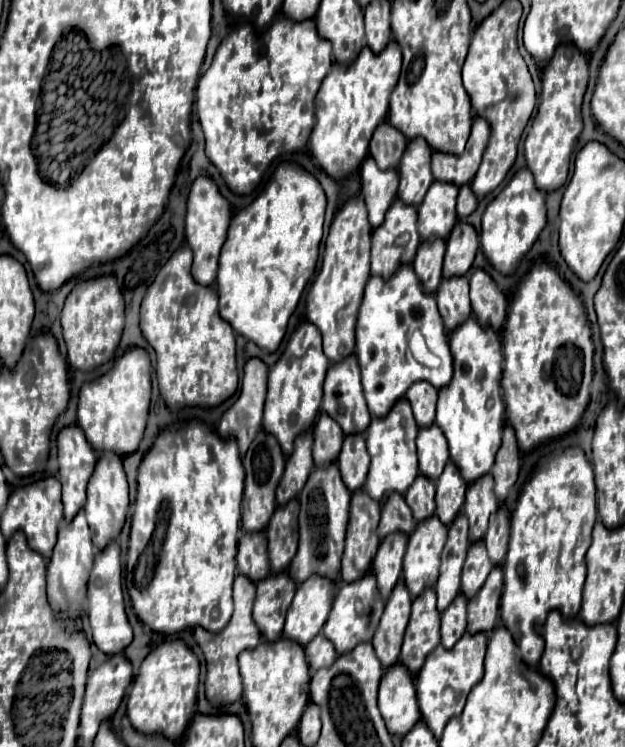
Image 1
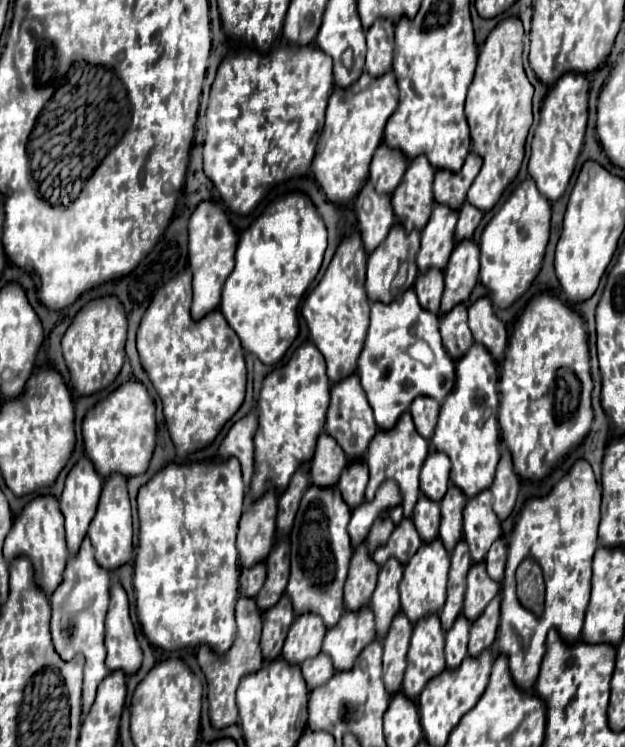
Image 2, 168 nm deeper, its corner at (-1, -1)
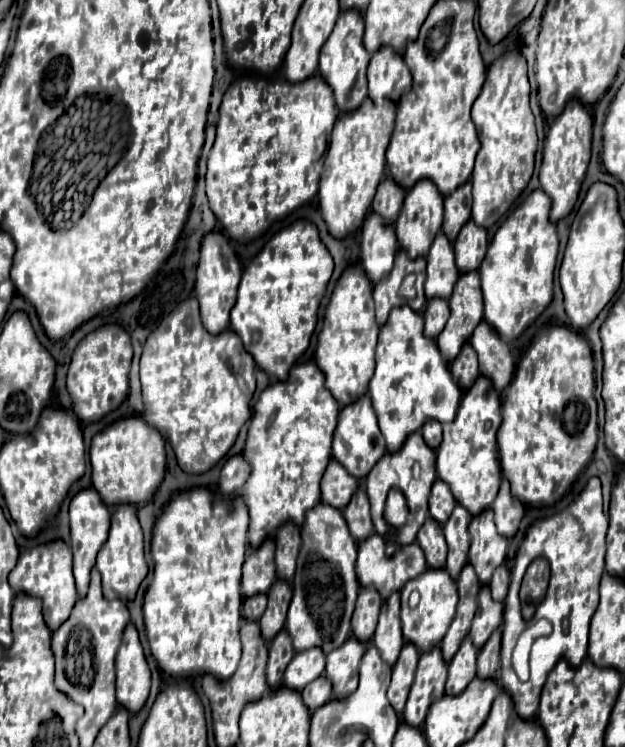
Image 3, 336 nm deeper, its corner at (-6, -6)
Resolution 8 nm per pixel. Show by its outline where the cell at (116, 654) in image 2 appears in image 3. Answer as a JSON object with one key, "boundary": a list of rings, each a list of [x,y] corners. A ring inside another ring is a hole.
{"boundary":[[[133,624],[125,628],[123,644],[119,646],[115,666],[117,666],[117,702],[129,714],[137,714],[149,698],[151,672]]]}

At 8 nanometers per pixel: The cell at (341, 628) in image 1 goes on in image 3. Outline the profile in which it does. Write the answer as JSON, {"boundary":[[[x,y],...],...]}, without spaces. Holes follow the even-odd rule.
{"boundary":[[[349,638],[341,648],[327,654],[327,680],[333,684],[333,698],[347,698],[347,694],[357,690],[363,652],[365,644],[357,638]]]}

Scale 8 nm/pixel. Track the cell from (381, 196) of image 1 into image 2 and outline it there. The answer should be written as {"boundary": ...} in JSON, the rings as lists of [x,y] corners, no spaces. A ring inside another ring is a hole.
{"boundary":[[[366,181],[362,193],[358,193],[356,197],[354,209],[364,247],[366,251],[374,251],[386,239],[390,227],[396,223],[396,215],[390,205],[390,195],[374,193],[374,185]]]}

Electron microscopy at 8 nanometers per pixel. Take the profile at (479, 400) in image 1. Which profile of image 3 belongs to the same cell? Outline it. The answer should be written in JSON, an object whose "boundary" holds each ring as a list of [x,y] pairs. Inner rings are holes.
{"boundary":[[[479,376],[477,382],[465,392],[455,420],[443,424],[443,442],[437,448],[437,474],[439,480],[449,484],[453,498],[473,516],[481,514],[491,506],[501,484],[501,466],[495,438],[499,426],[501,426],[499,392],[485,376]]]}

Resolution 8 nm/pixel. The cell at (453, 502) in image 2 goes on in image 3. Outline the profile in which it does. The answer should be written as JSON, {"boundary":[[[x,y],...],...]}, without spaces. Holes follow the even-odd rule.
{"boundary":[[[455,506],[451,518],[445,522],[443,532],[449,544],[449,556],[447,556],[447,572],[451,578],[459,578],[459,570],[467,564],[467,552],[469,552],[469,532],[467,526],[471,522],[471,514],[463,506]]]}

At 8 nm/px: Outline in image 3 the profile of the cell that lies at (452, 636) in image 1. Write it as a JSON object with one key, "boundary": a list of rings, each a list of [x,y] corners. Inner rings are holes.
{"boundary":[[[465,638],[459,652],[449,662],[449,678],[445,690],[449,696],[459,696],[467,688],[467,684],[475,678],[475,660],[477,660],[477,650],[471,644],[471,640]]]}

